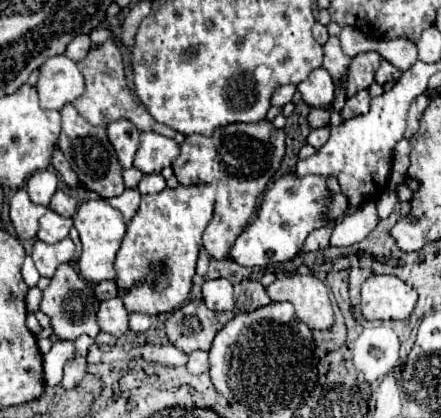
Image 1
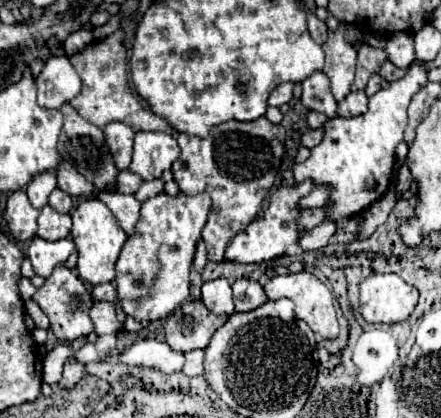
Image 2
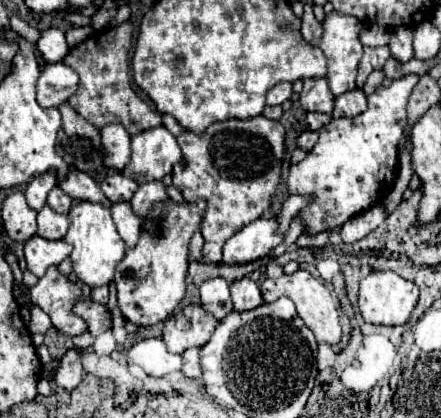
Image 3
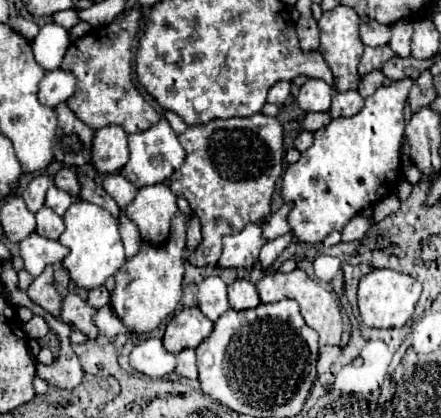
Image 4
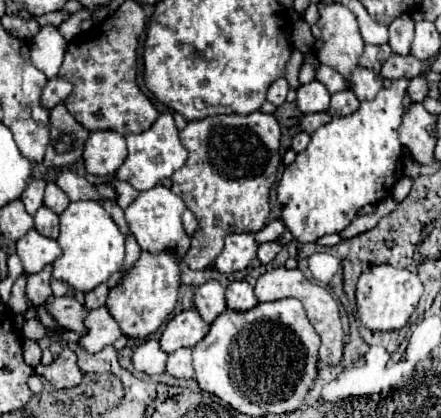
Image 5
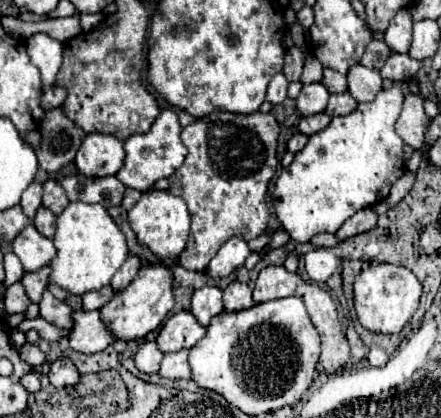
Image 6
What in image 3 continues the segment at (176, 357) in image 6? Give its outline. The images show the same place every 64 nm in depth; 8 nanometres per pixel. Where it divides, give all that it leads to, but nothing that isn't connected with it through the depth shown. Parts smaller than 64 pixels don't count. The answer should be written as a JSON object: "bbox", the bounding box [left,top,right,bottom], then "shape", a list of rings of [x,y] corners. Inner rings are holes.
{"bbox":[182,348,200,380],"shape":[[[188,348],[182,352],[182,374],[194,380],[200,380],[200,354],[196,348]]]}

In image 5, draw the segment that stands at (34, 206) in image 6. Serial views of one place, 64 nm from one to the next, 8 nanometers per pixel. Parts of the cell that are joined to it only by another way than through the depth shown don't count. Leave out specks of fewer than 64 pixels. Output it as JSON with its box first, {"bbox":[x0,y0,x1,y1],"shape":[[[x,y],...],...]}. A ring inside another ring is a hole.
{"bbox":[20,180,46,214],"shape":[[[32,180],[26,186],[26,190],[22,192],[20,200],[24,202],[28,214],[36,214],[36,210],[42,206],[42,202],[44,202],[44,188],[46,188],[44,180]]]}

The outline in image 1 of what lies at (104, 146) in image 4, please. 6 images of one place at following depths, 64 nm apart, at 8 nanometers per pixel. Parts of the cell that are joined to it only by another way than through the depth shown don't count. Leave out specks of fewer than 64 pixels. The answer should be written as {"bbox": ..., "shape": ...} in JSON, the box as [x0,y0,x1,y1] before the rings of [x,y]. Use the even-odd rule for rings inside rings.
{"bbox":[106,120,140,170],"shape":[[[116,120],[116,122],[108,124],[106,132],[108,132],[108,140],[114,146],[114,152],[120,160],[120,166],[124,170],[132,168],[132,160],[134,160],[134,154],[138,150],[138,140],[140,140],[138,128],[130,120]]]}

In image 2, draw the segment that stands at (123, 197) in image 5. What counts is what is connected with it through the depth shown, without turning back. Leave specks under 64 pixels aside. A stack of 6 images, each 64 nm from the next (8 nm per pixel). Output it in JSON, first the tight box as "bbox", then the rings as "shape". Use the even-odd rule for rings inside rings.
{"bbox":[114,170,142,194],"shape":[[[122,170],[118,174],[118,178],[116,178],[116,190],[114,192],[118,192],[118,194],[134,194],[140,184],[142,184],[140,176],[136,176],[136,174],[128,172],[128,170]]]}

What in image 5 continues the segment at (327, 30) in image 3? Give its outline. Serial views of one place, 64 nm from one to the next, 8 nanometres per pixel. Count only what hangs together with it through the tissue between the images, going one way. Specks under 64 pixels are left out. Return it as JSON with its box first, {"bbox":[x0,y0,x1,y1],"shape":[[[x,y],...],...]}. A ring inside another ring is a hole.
{"bbox":[312,2,364,86],"shape":[[[318,2],[318,12],[320,12],[320,18],[312,26],[312,36],[316,40],[314,54],[320,60],[320,64],[326,64],[326,66],[334,68],[336,72],[340,72],[350,86],[350,74],[358,66],[358,60],[364,52],[364,40],[358,30],[358,20],[346,6],[338,4],[338,2],[332,2],[332,4]]]}

